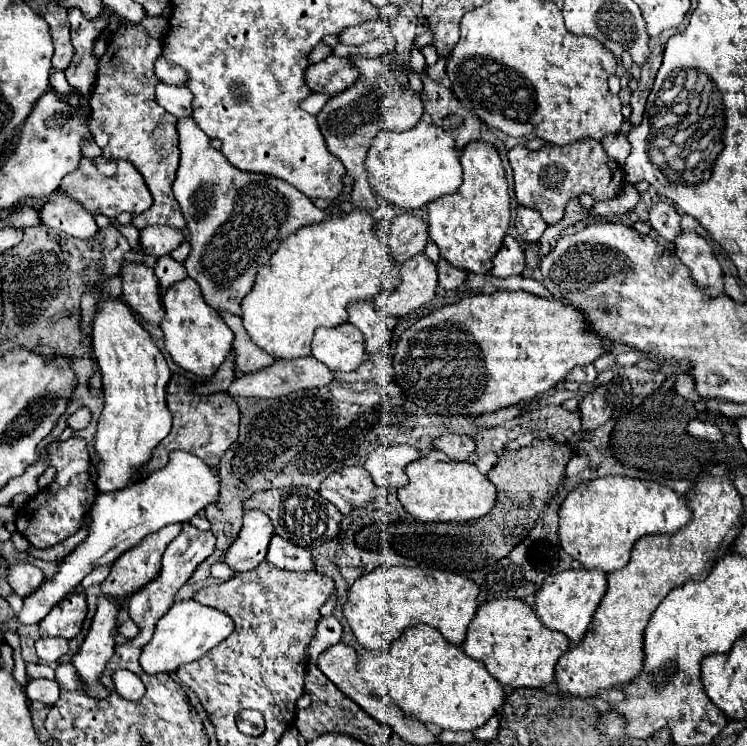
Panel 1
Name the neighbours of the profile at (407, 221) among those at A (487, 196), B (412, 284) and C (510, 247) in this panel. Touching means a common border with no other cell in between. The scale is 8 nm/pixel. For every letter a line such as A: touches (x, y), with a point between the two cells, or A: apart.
A: touches (427, 231)
B: touches (411, 257)
C: apart

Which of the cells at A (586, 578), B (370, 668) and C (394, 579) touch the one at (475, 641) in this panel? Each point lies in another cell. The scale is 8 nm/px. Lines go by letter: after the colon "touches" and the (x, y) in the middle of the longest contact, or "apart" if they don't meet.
A: touches (550, 628)
B: touches (484, 667)
C: touches (468, 625)

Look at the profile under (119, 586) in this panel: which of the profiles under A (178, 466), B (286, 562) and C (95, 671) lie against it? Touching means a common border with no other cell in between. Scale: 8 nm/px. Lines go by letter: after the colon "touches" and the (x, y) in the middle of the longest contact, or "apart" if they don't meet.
A: touches (143, 539)
B: apart
C: touches (113, 597)

